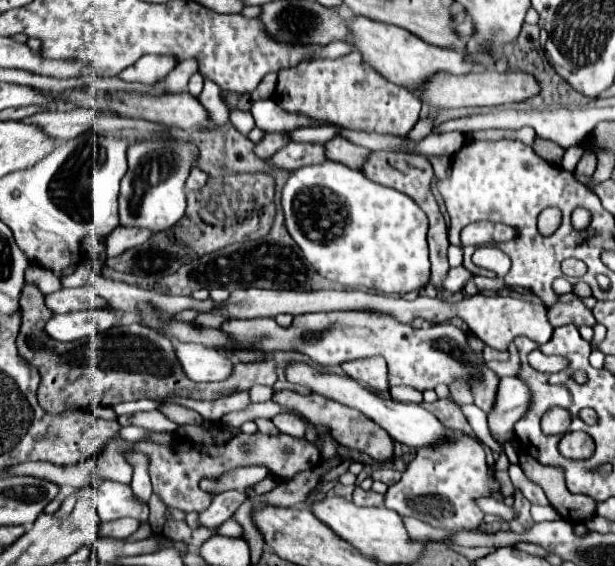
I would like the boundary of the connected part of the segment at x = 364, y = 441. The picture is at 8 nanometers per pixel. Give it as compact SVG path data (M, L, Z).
M291 390L275 392L273 400L277 400L277 404L283 404L283 408L295 408L299 414L303 414L313 424L325 424L325 426L329 426L333 438L341 446L345 446L349 450L367 452L375 460L389 460L393 456L393 440L391 440L391 436L381 426L377 426L373 420L367 420L367 416L363 416L361 412L357 412L353 408L347 408L347 406L343 406L339 402L333 402L333 400L325 400L319 394L307 394L307 396L303 396L303 394L291 392Z

